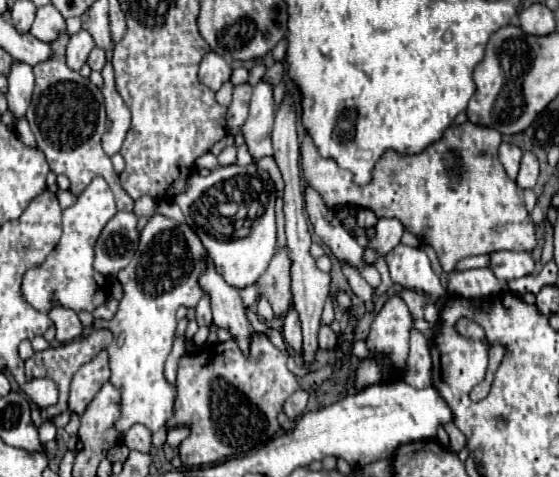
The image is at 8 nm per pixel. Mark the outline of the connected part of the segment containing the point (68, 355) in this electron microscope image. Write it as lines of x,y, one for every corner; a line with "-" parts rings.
99,329
99,331
93,331
87,337
77,337
77,339
69,341
69,343
59,345
59,347
51,347
51,349
45,349
45,351
37,351
37,353
33,353
31,359
25,361
25,373
29,377
51,377
57,383
57,387
59,387
59,401
57,401
57,405
47,407
47,409
41,409
41,419
43,421
51,421
55,415
59,415
59,413
63,413
67,409
67,399
69,399
69,389
71,389
73,375
77,373
77,369
81,365
89,363
101,349
105,349
111,343
111,339
113,339
113,335
109,331

